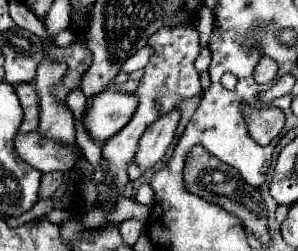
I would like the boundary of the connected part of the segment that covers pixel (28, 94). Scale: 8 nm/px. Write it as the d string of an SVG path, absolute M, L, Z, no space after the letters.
M20 83L20 85L16 85L16 93L18 93L22 109L24 109L24 121L22 121L20 131L22 133L32 133L32 131L38 129L38 113L40 113L38 93L36 93L32 83Z

